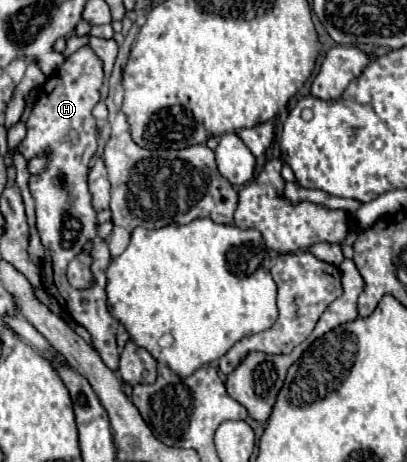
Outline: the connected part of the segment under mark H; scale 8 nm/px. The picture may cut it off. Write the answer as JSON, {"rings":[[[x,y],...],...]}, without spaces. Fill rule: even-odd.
{"rings":[[[82,46],[78,52],[66,58],[66,62],[60,66],[60,70],[44,82],[44,86],[38,92],[38,100],[30,112],[30,118],[26,122],[28,126],[28,136],[26,148],[24,148],[24,158],[32,160],[36,156],[46,156],[48,164],[40,174],[30,176],[30,192],[36,202],[36,230],[42,238],[46,256],[42,262],[42,270],[46,274],[48,288],[52,290],[54,298],[60,302],[62,310],[68,312],[80,326],[84,326],[90,336],[92,336],[92,346],[98,350],[102,362],[110,370],[118,370],[118,348],[116,348],[116,330],[120,322],[108,312],[106,306],[106,268],[112,260],[110,250],[106,242],[98,236],[98,220],[96,220],[96,210],[92,206],[92,196],[88,190],[88,164],[96,152],[96,138],[98,138],[98,128],[96,128],[96,118],[92,116],[92,108],[100,100],[100,86],[104,82],[104,72],[102,72],[102,60],[90,50],[90,46]],[[84,244],[92,244],[92,260],[94,260],[94,286],[88,290],[76,290],[68,284],[66,280],[66,266],[68,262],[78,256],[84,250]]]}

